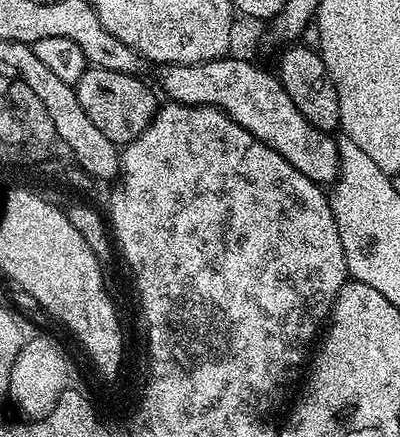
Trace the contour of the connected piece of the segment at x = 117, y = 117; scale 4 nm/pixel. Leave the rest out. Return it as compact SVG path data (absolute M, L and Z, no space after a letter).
M89 67L74 86L78 102L82 105L82 110L86 111L87 118L116 146L123 147L138 139L156 118L157 90L152 90L142 78L143 76L134 73Z

